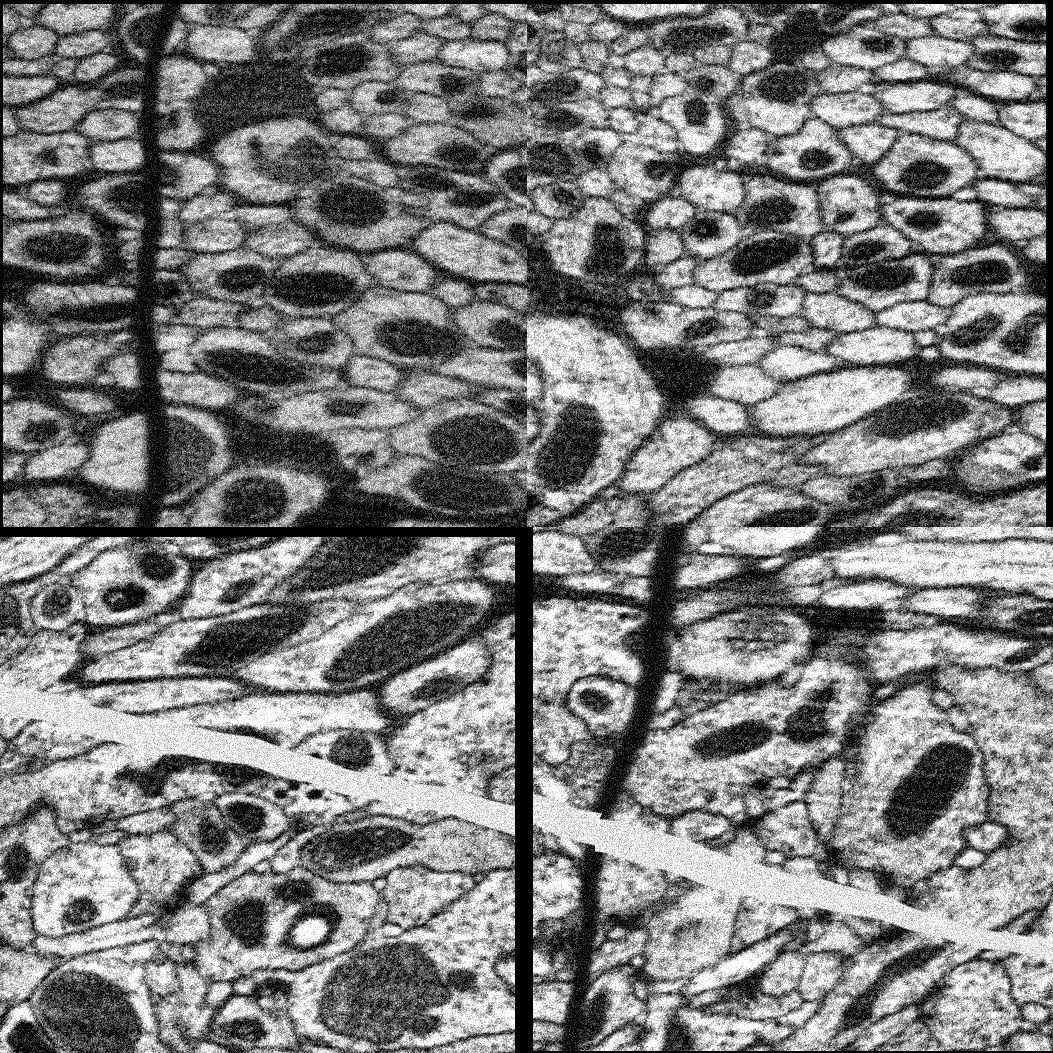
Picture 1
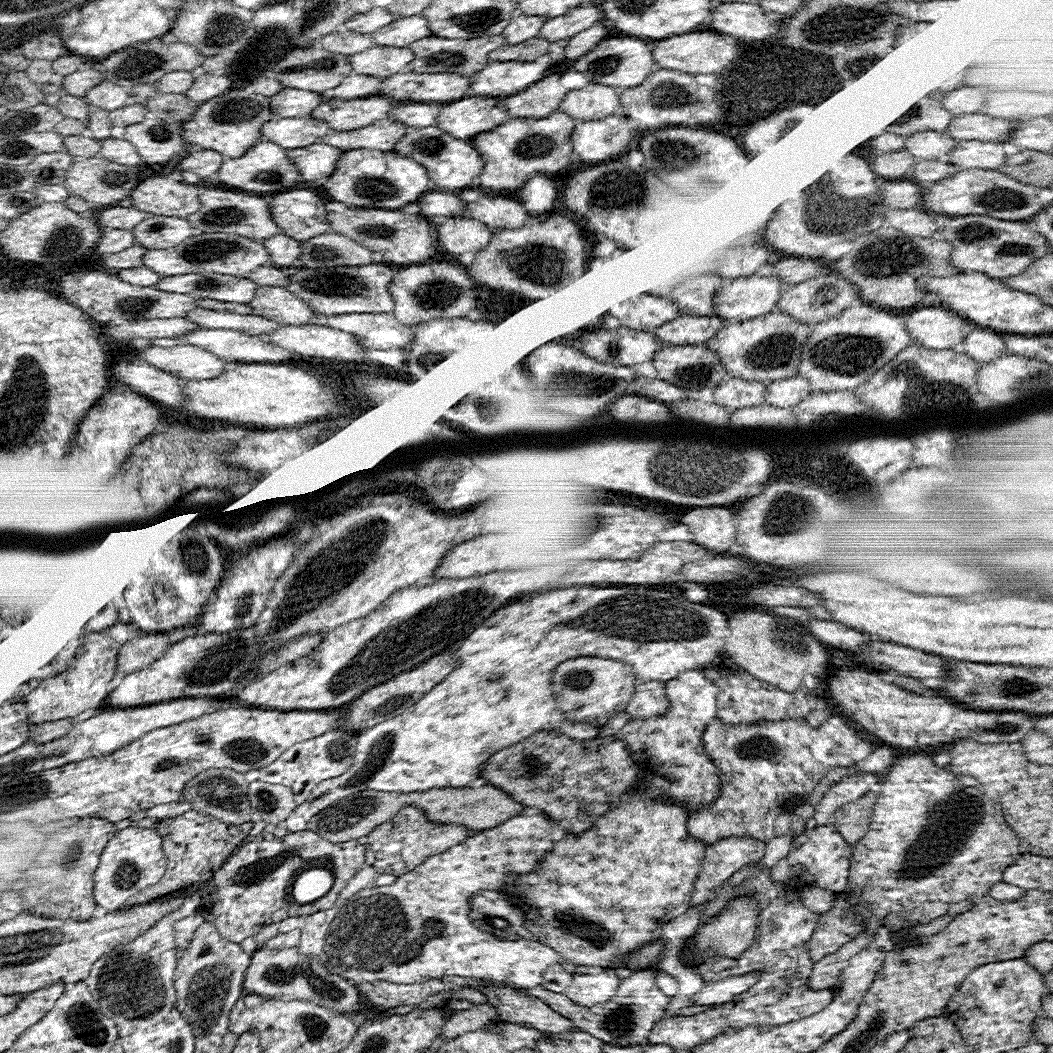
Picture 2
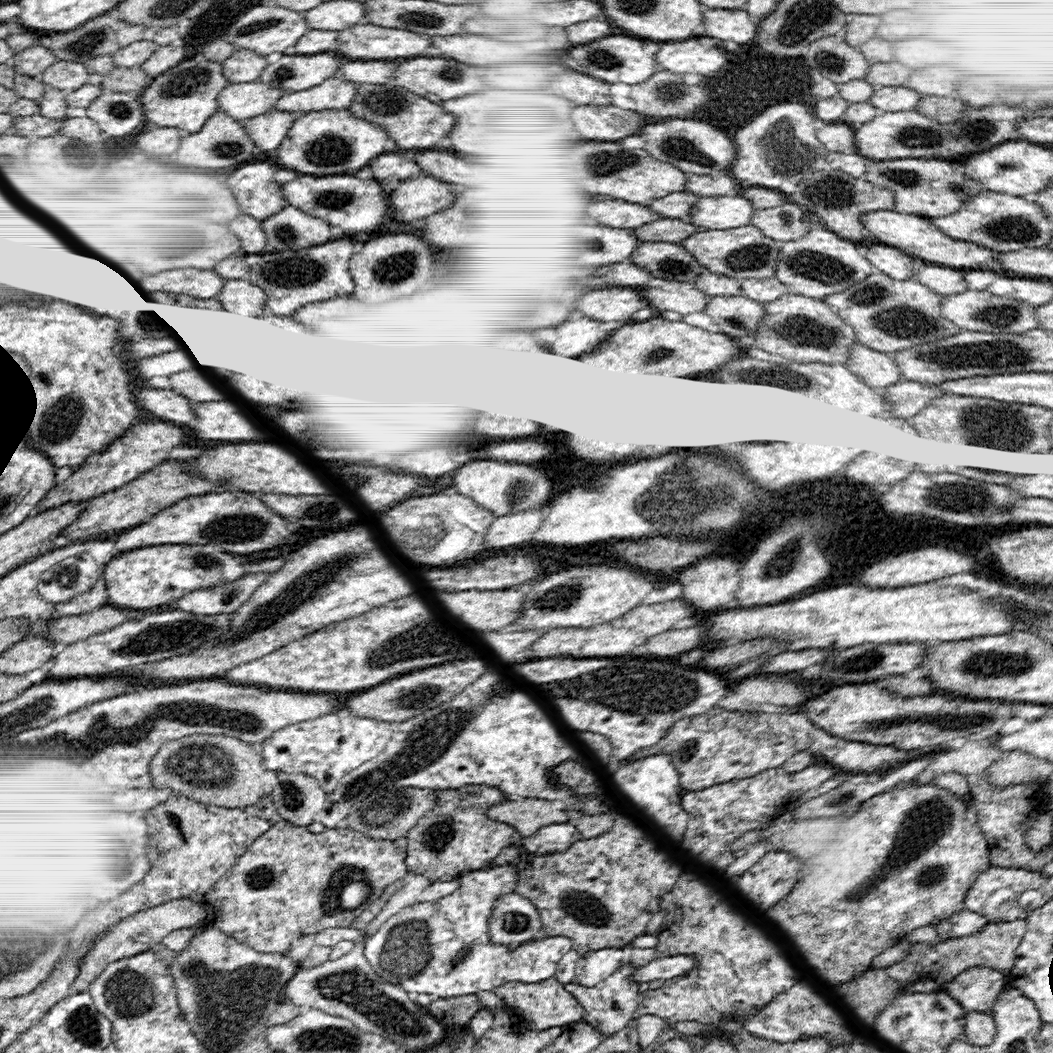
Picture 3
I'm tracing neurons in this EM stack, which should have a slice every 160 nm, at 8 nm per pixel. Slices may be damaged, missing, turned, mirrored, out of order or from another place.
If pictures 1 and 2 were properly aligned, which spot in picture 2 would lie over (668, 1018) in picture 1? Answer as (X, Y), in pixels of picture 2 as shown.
(699, 1020)

